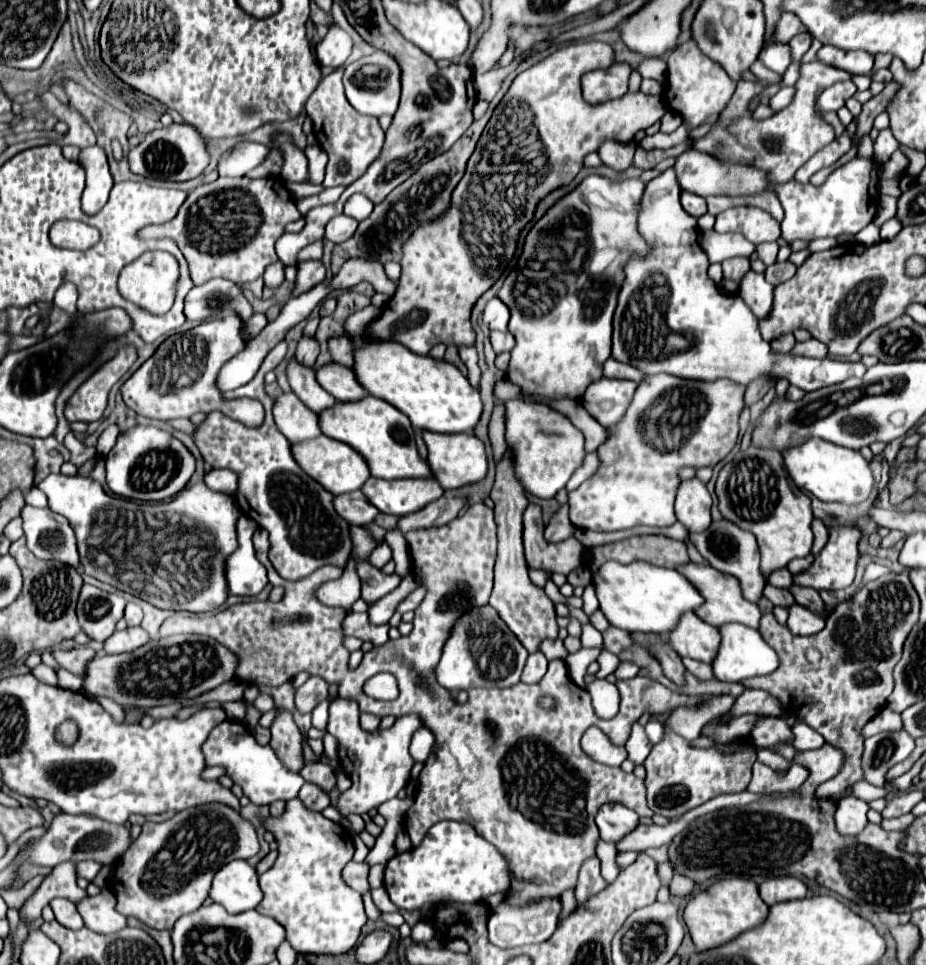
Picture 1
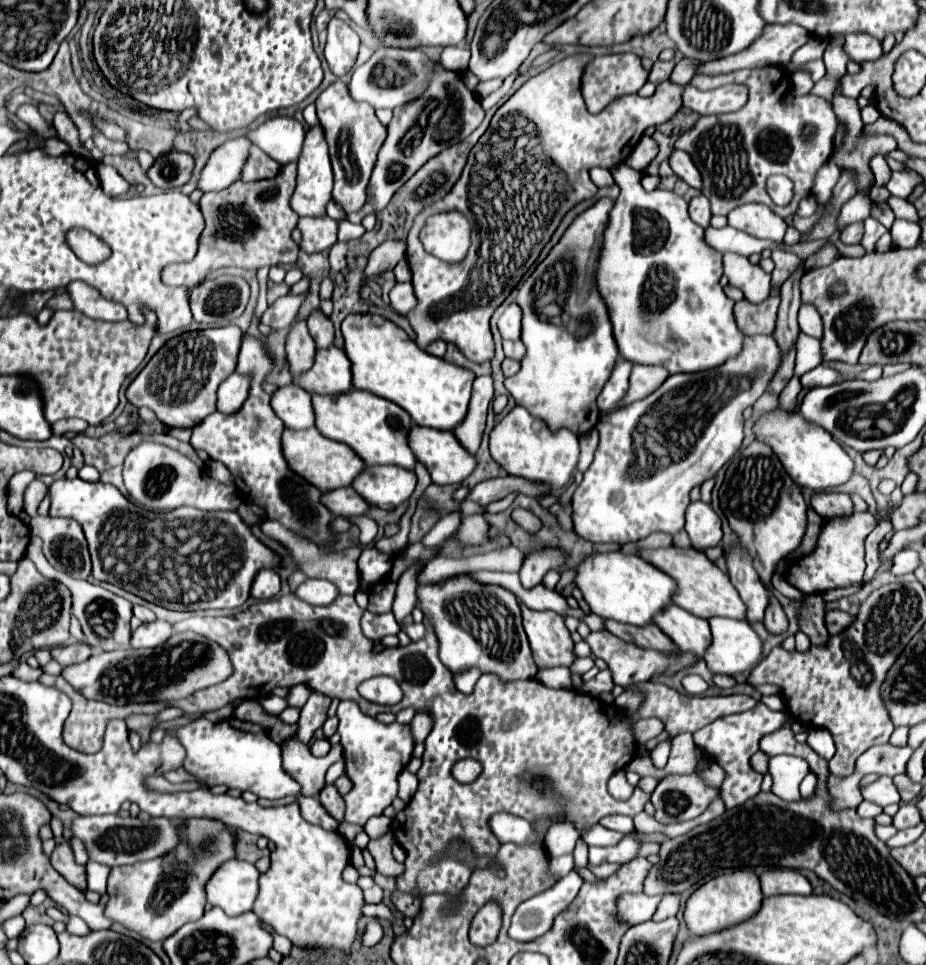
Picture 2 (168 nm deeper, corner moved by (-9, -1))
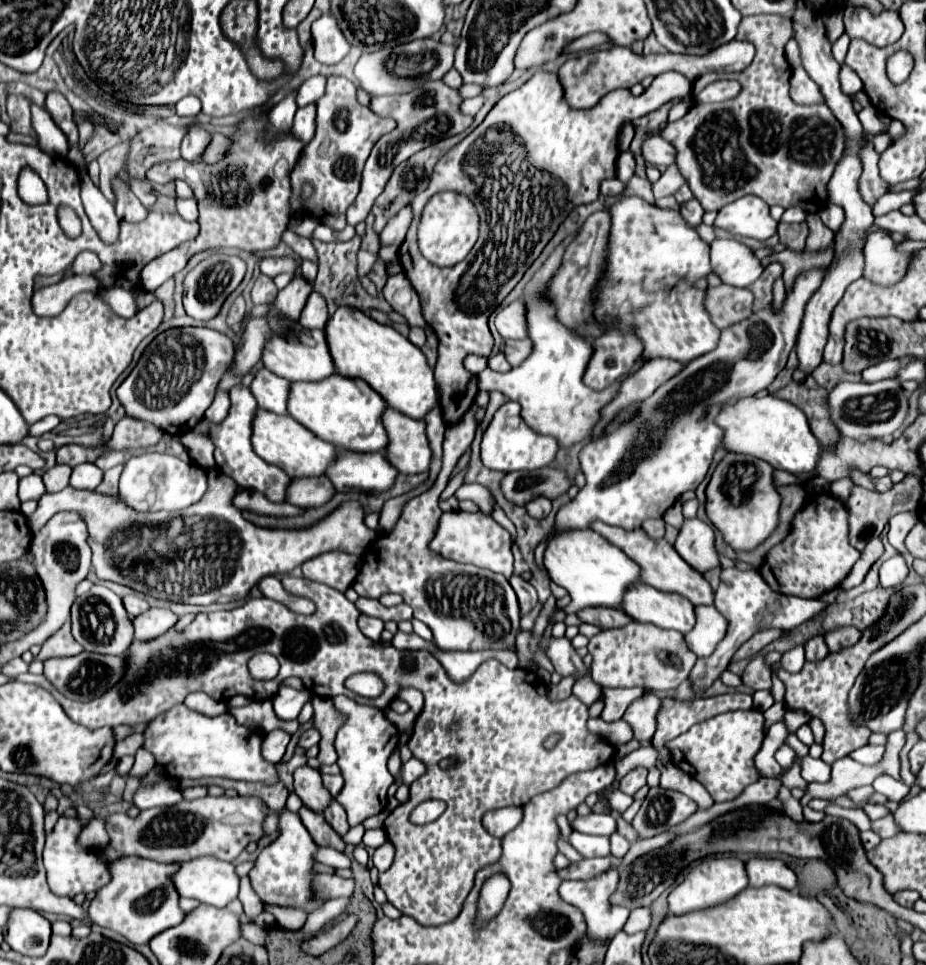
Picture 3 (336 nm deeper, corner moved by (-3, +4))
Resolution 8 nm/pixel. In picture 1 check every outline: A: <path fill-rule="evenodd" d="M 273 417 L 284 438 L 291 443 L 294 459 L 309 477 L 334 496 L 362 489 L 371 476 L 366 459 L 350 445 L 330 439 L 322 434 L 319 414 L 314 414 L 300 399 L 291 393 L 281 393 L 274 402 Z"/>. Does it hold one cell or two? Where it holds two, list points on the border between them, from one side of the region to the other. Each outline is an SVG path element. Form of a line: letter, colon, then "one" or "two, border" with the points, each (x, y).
A: two, border (323, 435), (307, 441), (291, 446)

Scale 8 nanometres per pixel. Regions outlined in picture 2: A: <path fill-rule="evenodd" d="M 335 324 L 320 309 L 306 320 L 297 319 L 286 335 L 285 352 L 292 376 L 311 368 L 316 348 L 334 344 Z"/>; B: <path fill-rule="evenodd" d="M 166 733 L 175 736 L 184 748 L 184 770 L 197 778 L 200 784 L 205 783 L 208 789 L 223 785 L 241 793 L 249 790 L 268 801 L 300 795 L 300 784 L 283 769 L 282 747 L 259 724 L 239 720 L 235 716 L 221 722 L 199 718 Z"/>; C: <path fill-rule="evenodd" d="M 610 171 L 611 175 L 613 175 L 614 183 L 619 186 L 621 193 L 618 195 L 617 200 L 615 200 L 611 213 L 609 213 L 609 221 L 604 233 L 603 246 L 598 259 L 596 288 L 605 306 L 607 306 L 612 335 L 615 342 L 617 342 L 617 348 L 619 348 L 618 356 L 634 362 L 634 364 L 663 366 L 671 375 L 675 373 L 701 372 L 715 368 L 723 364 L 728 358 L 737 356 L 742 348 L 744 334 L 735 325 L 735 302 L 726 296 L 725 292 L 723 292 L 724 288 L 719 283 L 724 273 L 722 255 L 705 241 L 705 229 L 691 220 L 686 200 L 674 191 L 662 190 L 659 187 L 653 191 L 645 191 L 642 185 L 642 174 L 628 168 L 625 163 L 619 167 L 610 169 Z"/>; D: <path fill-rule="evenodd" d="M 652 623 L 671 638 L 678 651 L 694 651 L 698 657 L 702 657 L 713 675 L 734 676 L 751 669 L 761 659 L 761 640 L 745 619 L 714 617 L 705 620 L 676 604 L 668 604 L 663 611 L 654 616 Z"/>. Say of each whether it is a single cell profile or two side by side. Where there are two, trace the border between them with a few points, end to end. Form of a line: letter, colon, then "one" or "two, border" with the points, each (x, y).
A: two, border (306, 320), (308, 332), (316, 347)
B: one
C: one
D: two, border (708, 620), (711, 636), (710, 642), (702, 656)

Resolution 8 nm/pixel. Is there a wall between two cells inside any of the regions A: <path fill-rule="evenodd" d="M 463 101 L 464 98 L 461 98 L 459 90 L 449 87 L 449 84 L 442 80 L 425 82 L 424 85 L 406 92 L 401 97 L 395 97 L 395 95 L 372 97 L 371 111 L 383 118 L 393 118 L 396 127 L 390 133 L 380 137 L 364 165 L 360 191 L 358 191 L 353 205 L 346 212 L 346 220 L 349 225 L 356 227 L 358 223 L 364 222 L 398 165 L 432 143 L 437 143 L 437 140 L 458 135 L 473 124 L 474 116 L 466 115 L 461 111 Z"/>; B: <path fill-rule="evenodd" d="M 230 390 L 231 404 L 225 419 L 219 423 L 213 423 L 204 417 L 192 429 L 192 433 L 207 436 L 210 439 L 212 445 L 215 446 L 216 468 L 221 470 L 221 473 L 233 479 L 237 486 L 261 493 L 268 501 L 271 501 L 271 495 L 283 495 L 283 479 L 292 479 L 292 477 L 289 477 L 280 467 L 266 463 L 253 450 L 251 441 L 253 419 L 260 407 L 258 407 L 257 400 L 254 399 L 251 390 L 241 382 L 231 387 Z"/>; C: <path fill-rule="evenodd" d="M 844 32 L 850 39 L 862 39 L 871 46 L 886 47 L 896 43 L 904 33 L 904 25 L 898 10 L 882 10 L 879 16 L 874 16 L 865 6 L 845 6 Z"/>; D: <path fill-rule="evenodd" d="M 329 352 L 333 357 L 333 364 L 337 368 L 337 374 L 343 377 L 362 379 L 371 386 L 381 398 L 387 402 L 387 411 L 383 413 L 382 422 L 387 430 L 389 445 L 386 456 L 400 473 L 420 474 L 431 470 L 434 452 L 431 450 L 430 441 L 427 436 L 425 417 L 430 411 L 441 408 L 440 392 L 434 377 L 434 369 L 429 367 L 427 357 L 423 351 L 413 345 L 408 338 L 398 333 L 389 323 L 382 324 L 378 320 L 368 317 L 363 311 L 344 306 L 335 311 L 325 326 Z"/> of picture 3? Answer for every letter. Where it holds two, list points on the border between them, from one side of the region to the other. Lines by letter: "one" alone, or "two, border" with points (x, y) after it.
A: one
B: one
C: one
D: two, border (388, 408), (394, 408), (415, 419), (423, 420)

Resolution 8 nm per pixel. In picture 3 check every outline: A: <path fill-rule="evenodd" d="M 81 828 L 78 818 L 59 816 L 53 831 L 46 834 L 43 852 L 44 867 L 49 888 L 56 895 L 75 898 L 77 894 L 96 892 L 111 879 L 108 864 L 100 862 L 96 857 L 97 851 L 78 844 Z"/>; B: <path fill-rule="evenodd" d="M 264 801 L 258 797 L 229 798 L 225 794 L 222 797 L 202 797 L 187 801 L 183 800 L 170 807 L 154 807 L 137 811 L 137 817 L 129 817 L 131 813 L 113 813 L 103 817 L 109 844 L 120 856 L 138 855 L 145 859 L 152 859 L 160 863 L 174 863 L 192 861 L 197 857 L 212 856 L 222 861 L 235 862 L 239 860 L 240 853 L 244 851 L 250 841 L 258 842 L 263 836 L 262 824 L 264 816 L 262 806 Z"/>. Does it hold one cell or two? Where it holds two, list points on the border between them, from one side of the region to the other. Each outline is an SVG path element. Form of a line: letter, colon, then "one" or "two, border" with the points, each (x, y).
A: one
B: one

